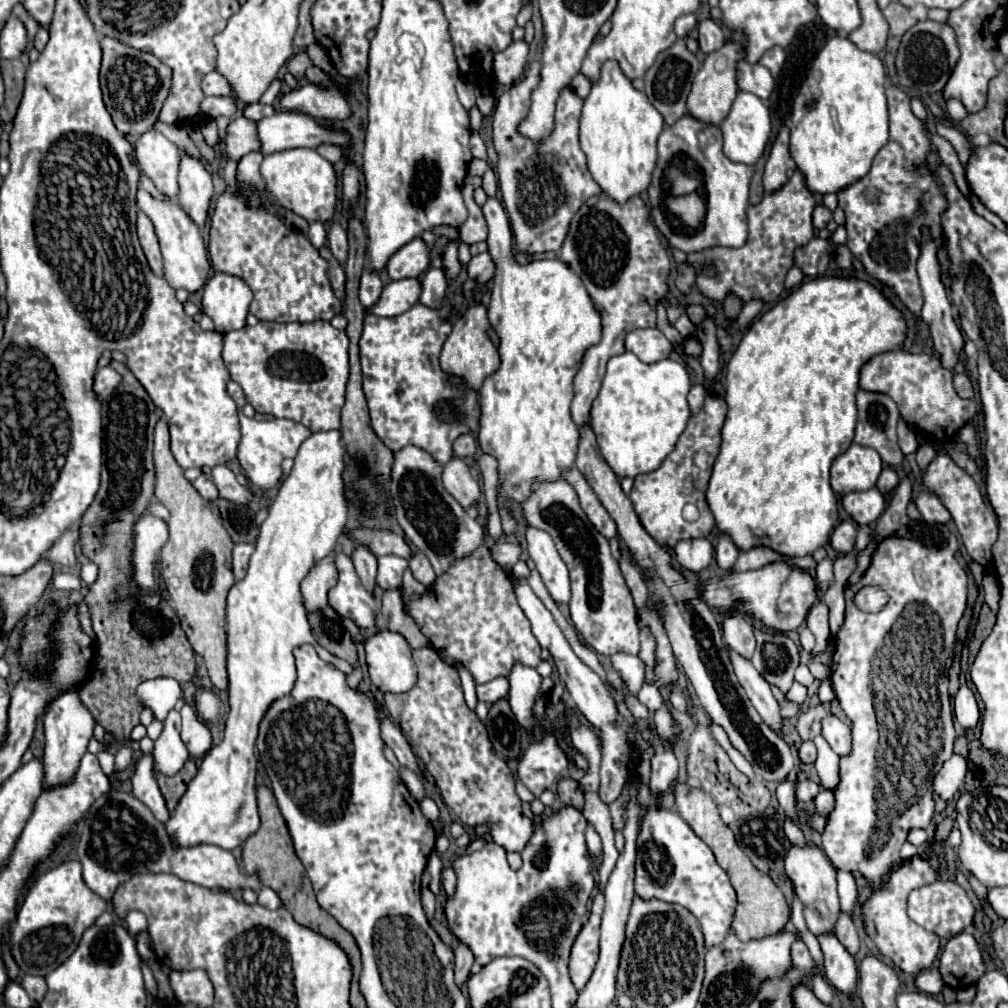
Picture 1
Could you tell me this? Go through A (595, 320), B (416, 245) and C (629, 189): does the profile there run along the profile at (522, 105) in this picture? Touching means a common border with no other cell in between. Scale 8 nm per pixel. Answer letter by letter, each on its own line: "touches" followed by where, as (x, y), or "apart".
A: touches (509, 224)
B: apart
C: touches (583, 150)

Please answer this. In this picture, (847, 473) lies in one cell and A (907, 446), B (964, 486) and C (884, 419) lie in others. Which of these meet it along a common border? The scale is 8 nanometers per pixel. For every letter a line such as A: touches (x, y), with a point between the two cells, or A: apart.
A: apart
B: apart
C: touches (873, 449)

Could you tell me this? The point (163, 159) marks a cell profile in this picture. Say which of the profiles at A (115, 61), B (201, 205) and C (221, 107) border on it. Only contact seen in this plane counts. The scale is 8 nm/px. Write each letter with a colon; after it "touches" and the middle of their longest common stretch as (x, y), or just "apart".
A: touches (143, 133)
B: touches (178, 174)
C: apart

